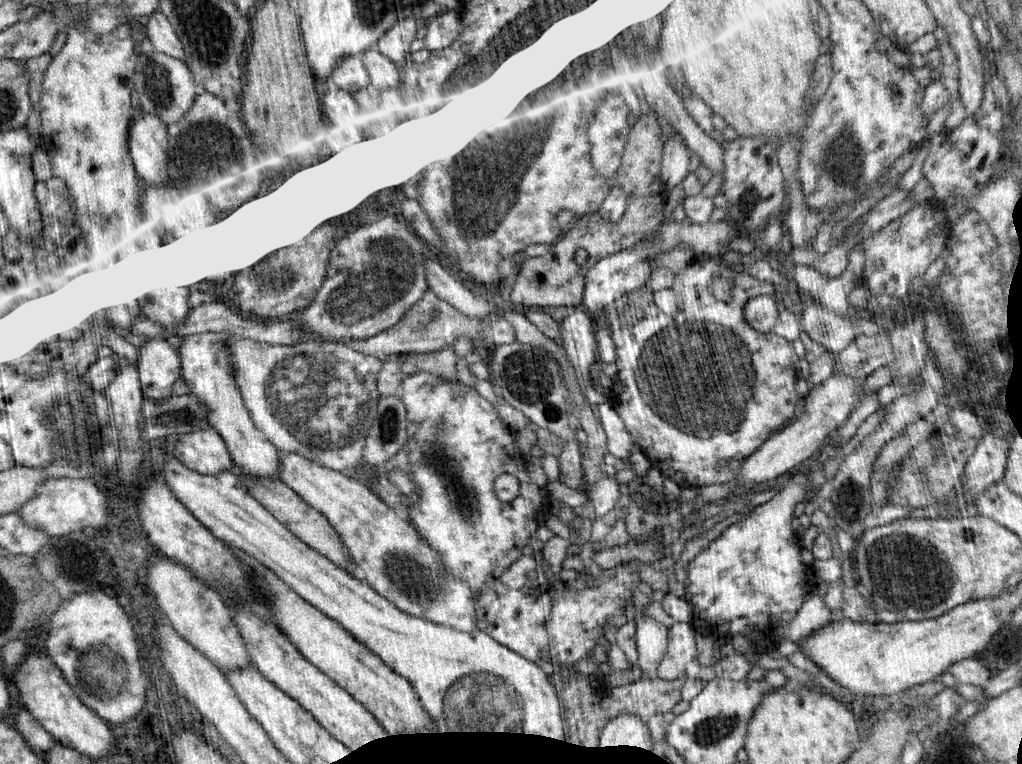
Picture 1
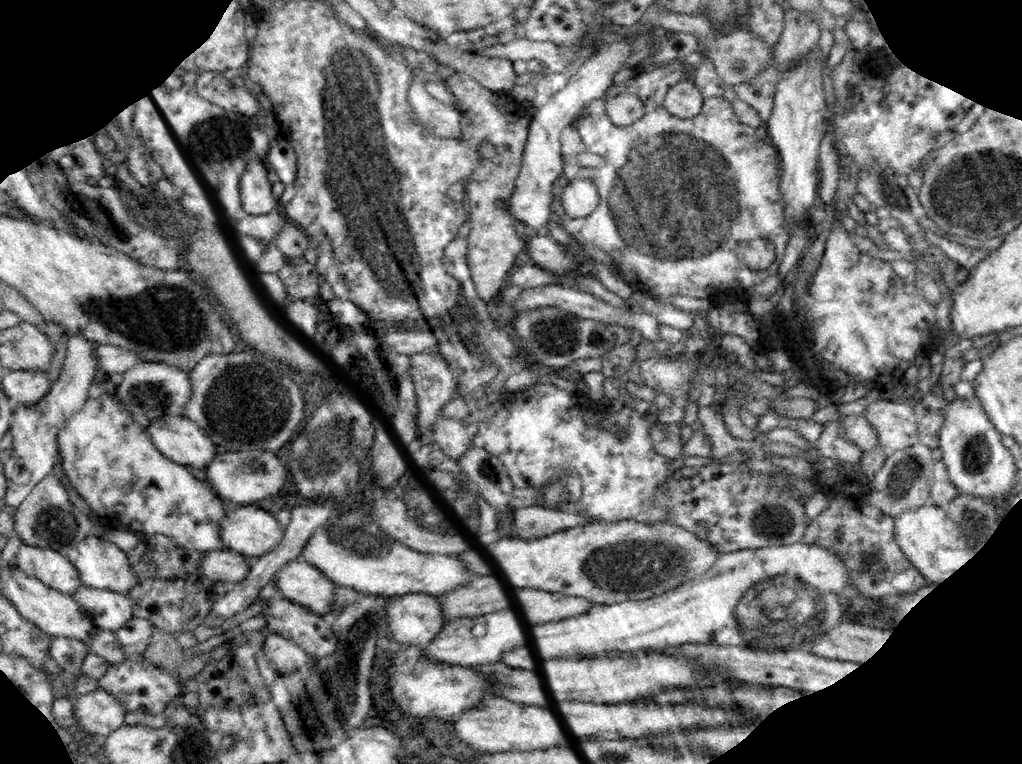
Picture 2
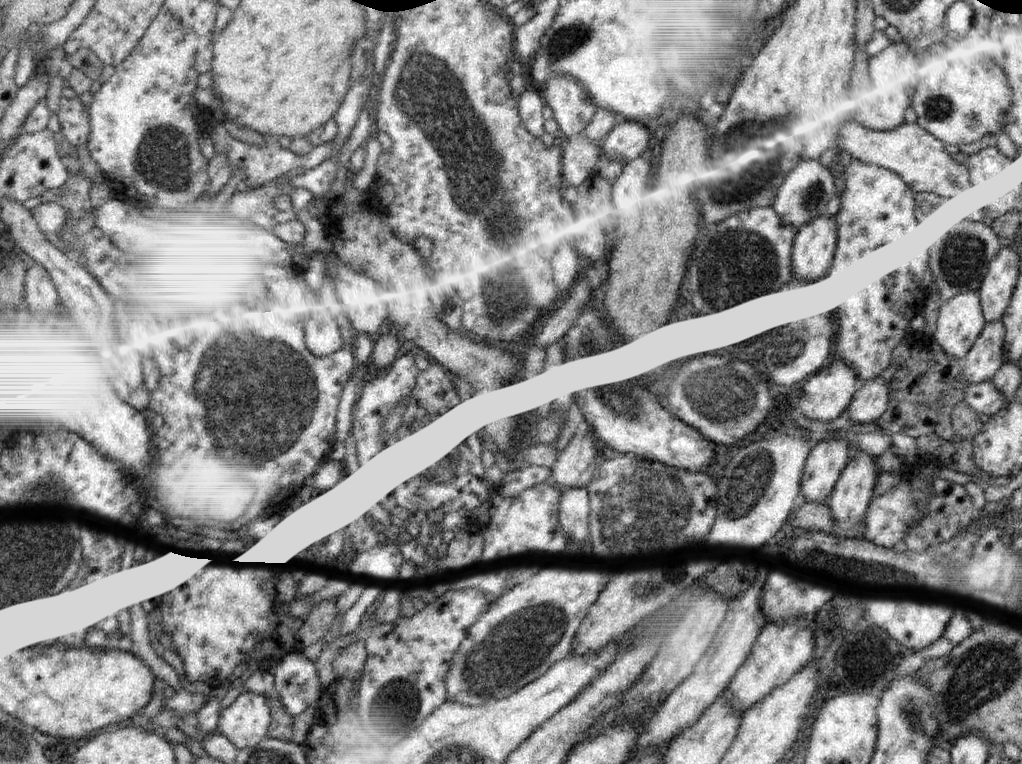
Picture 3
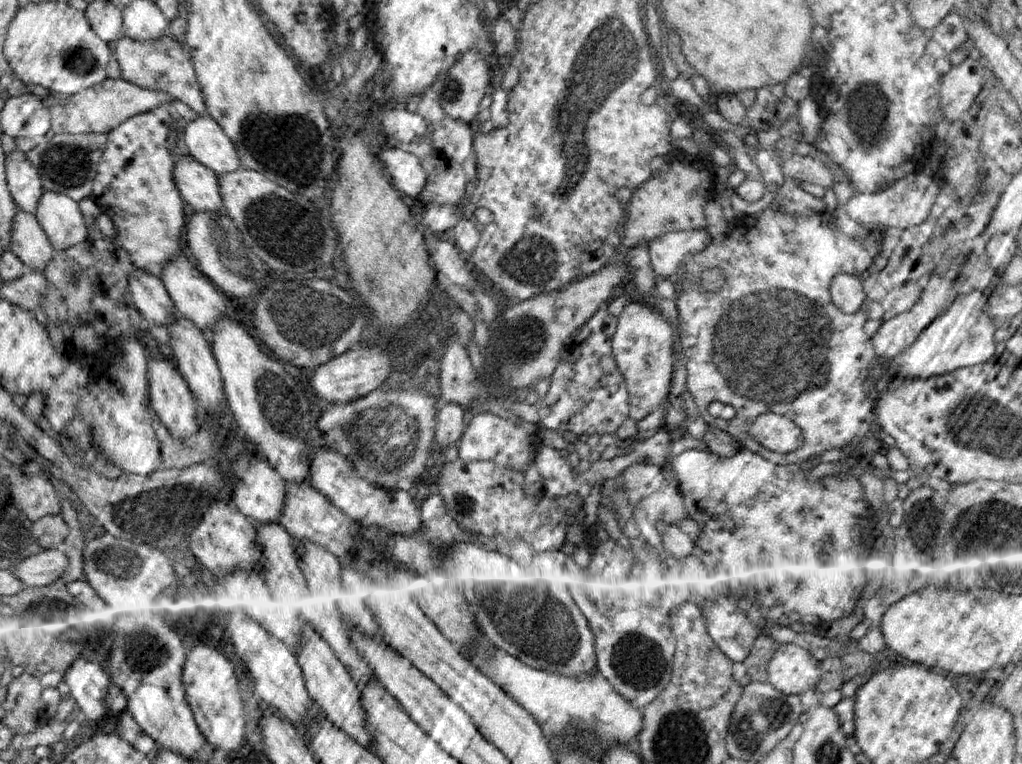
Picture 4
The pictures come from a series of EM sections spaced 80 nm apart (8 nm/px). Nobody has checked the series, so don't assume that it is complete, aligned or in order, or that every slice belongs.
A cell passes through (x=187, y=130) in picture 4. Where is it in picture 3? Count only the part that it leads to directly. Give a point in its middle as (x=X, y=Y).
(x=804, y=193)

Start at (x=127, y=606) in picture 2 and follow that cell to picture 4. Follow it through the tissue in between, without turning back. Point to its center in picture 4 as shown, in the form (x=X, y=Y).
(x=30, y=242)

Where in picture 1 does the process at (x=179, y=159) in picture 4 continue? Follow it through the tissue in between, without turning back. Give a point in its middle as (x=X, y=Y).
(x=149, y=142)

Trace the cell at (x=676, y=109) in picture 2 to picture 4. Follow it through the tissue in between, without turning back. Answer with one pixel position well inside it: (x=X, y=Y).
(x=848, y=296)

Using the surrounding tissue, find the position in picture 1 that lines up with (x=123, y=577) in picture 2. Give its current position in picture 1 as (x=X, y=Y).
(x=14, y=201)

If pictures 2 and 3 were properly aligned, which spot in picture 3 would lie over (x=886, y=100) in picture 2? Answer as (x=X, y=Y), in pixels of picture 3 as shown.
(x=38, y=485)

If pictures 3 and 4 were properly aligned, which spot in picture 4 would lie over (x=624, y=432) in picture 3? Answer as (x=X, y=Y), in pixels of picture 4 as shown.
(x=412, y=357)

